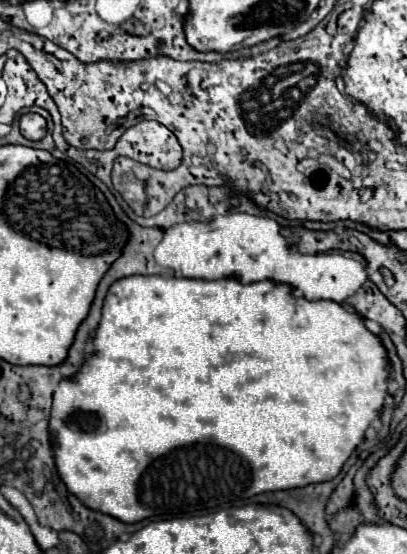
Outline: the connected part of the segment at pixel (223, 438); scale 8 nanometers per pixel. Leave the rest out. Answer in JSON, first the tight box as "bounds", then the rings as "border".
{"bounds":[50,276,390,524],"border":[[[128,276],[116,280],[104,300],[92,356],[86,360],[78,376],[64,380],[54,392],[50,432],[54,438],[56,468],[68,490],[88,508],[132,524],[152,516],[182,518],[212,514],[232,508],[236,500],[248,500],[262,492],[302,488],[336,478],[350,454],[364,440],[372,420],[378,418],[384,408],[390,380],[386,370],[388,354],[382,340],[364,326],[358,312],[348,310],[338,302],[310,302],[306,298],[296,298],[292,290],[294,288],[290,284],[280,284],[274,280],[260,280],[252,284],[242,284],[236,278],[188,280],[166,276]]]}

